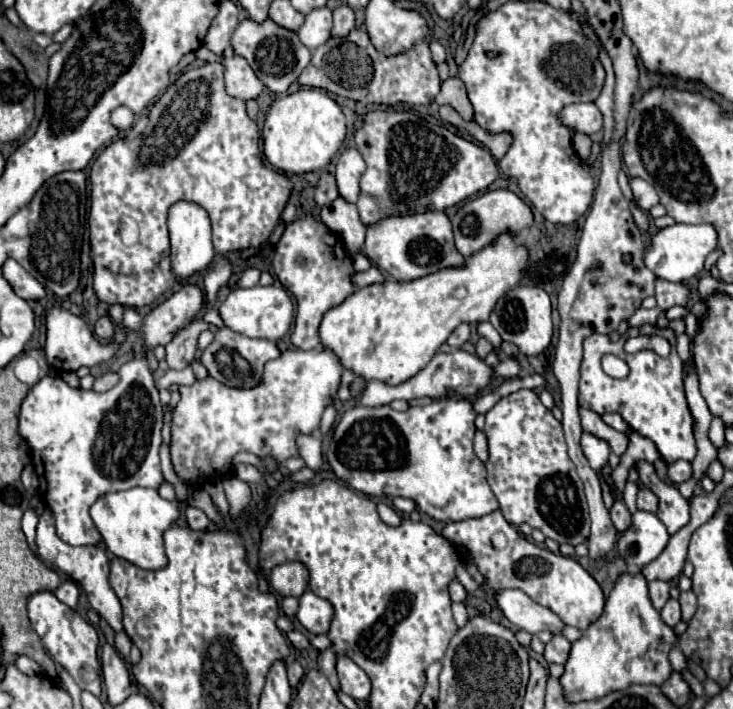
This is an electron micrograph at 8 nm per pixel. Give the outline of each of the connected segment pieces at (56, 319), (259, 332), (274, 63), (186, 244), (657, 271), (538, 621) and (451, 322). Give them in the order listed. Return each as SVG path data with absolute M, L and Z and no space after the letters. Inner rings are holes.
M53 306L53 308L47 310L45 326L47 326L45 356L47 356L49 366L51 366L55 372L75 372L75 370L81 368L81 366L91 368L91 366L95 366L95 364L99 364L99 362L105 362L105 360L109 360L109 358L115 354L119 342L125 340L125 334L119 330L119 332L117 332L117 338L115 338L111 344L101 346L101 344L95 340L95 336L91 334L89 326L87 326L79 316L71 314L71 312L69 312L67 308L63 308L63 306Z
M271 284L271 286L255 286L255 288L233 288L227 298L219 306L219 316L223 324L239 334L245 334L249 338L265 338L265 340L279 340L291 330L293 322L293 304L289 294L283 286Z
M249 18L239 22L235 34L231 36L231 46L235 54L243 56L249 62L257 78L277 94L287 92L287 88L297 80L301 70L311 60L311 52L299 42L297 34L291 30L283 30L281 26L275 26L275 22L271 22L269 18L267 22L263 22L263 26L259 26L257 22L251 22Z
M177 202L169 210L169 234L171 234L171 268L177 282L203 272L215 260L215 250L211 242L211 220L201 206L193 202Z
M673 224L669 228L659 230L651 236L651 240L645 240L643 246L643 264L657 276L669 282L685 282L693 276L697 276L703 270L703 262L707 254L715 250L717 234L711 224Z
M499 590L495 602L499 604L499 608L511 624L515 624L521 630L527 630L529 634L537 634L541 630L561 634L561 630L565 628L563 620L557 614L539 606L521 590Z
M501 234L491 246L467 258L463 268L439 270L413 282L387 280L383 284L359 288L343 304L325 312L319 326L321 344L339 358L343 368L355 372L363 380L381 380L391 386L405 382L407 378L415 376L423 366L427 366L427 362L447 340L451 330L455 330L455 326L459 326L461 322L479 324L489 318L495 302L507 290L519 284L519 270L523 270L523 262L527 262L527 248L515 246L515 238L511 234Z

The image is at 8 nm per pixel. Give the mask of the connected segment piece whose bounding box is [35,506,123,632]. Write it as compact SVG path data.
M45 506L43 514L39 516L39 524L37 524L37 536L35 536L35 542L37 542L37 552L39 552L39 558L51 566L51 568L57 568L59 572L67 574L73 582L81 584L83 590L87 592L87 600L91 604L91 608L95 612L99 612L107 622L109 626L115 630L115 632L121 632L123 630L123 624L121 624L121 602L117 598L117 594L113 592L111 584L109 584L109 556L107 552L99 546L81 546L81 548L75 548L75 546L69 546L65 544L57 534L55 534L55 520L53 520L53 514L51 514L51 508Z

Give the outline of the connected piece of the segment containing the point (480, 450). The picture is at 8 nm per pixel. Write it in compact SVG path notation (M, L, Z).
M481 430L475 432L475 440L473 440L473 446L475 446L475 454L481 462L487 462L487 438Z

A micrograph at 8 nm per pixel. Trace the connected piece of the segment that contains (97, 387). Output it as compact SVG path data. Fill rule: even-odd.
M107 372L99 378L95 378L95 384L93 384L93 392L107 392L115 382L119 380L119 376L115 372Z

